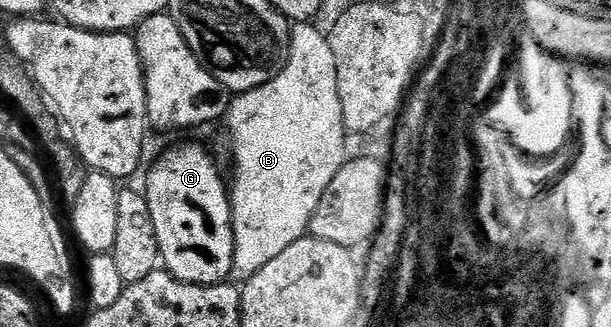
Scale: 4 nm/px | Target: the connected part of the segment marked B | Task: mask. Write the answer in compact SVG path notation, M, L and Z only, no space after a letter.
M311 22L294 23L285 68L261 88L236 95L226 112L226 122L232 138L231 150L235 153L235 183L232 181L229 186L235 237L234 273L246 280L261 272L269 260L281 256L289 244L297 244L297 240L310 231L313 212L317 212L325 188L333 184L333 176L337 176L345 161L343 149L349 135L345 131L340 92L337 90L336 60L326 33Z

